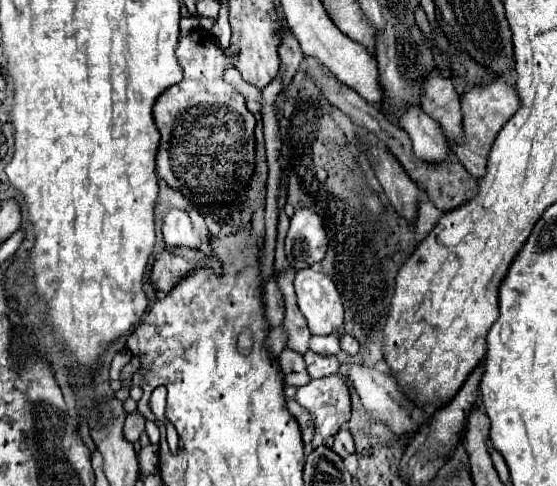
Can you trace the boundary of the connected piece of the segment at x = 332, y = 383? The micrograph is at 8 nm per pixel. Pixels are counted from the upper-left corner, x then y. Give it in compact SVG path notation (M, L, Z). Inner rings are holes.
M339 374L311 380L309 384L299 386L295 400L301 408L311 412L315 420L313 448L325 444L327 438L335 436L341 424L345 424L351 416L349 390Z

